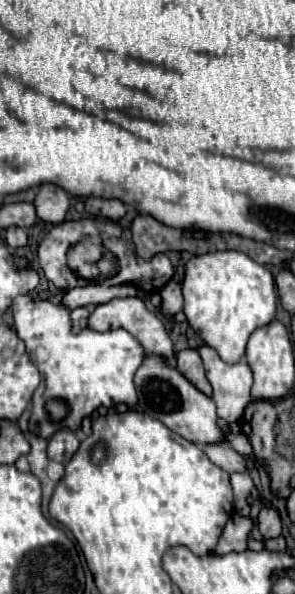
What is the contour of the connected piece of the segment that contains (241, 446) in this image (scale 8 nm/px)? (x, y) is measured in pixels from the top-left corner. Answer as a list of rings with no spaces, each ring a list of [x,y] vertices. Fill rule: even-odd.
[[[226,434],[226,438],[228,438],[230,446],[232,446],[238,454],[242,454],[242,456],[252,456],[252,454],[254,454],[254,452],[252,452],[252,444],[248,442],[248,438],[246,438],[244,434],[240,434],[240,436]]]

